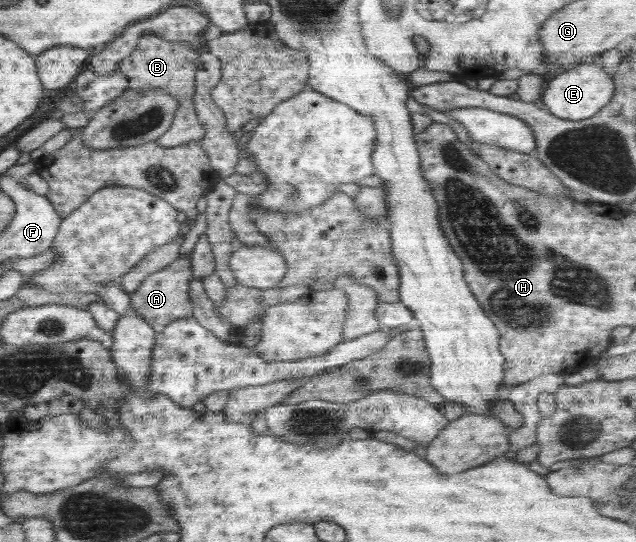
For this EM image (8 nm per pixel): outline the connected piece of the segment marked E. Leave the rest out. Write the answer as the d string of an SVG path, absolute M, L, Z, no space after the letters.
M597 61L581 63L555 77L543 92L543 97L540 101L541 106L555 117L565 120L579 121L597 115L597 112L613 99L615 84L613 84L611 75L604 72L601 69L602 67L596 64Z

